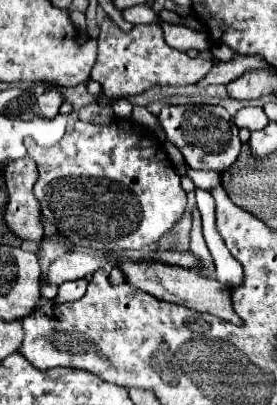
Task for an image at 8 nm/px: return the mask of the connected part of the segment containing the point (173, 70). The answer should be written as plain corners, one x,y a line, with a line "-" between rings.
104,19
98,37
98,57
92,67
92,79
102,85
100,105
110,105
112,101
128,95
138,95
154,85
190,85
198,83
210,69
212,61
204,57
188,57
182,51
172,49
164,41
162,29
158,25
134,25
130,31
122,31
112,19

